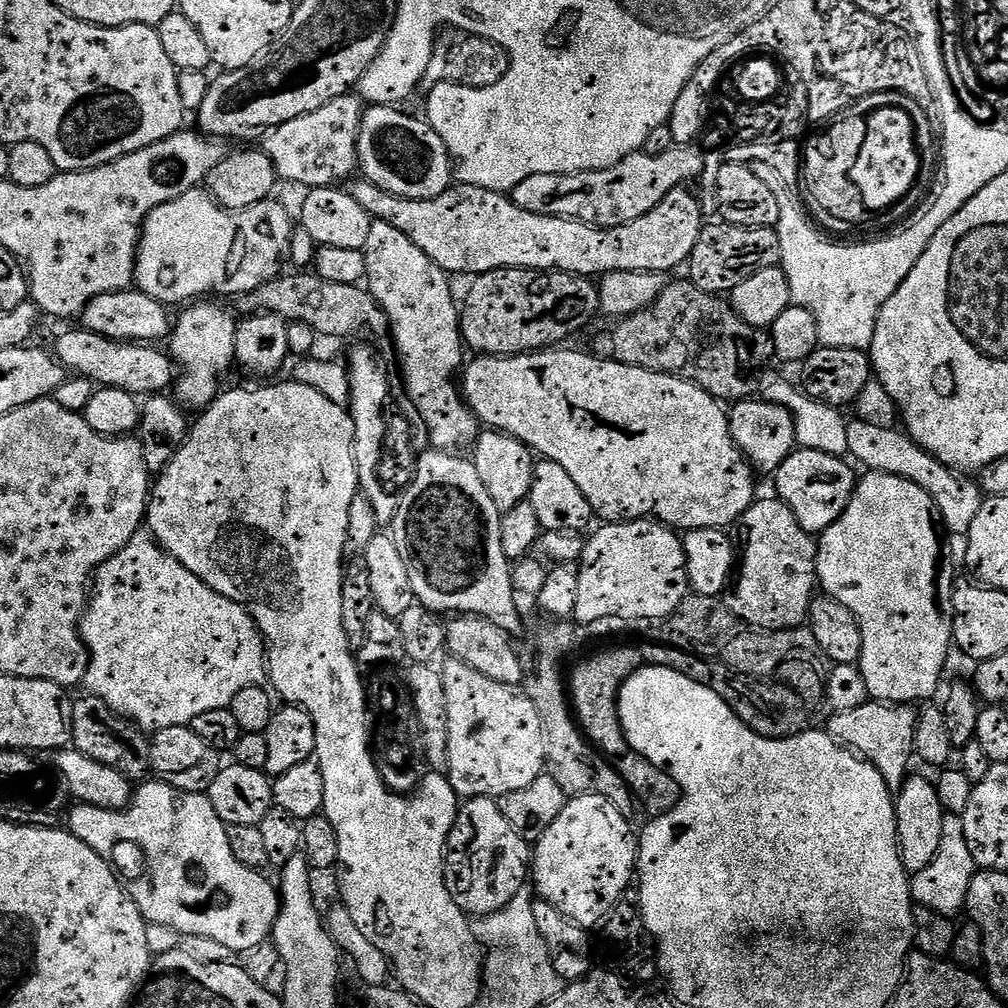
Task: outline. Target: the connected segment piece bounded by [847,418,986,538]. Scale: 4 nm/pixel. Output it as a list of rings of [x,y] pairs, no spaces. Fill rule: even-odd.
[[[857,418],[849,419],[847,423],[847,455],[857,465],[860,463],[861,469],[907,476],[910,482],[922,486],[922,490],[926,490],[926,494],[934,498],[940,516],[944,519],[945,529],[951,535],[953,532],[960,538],[967,537],[970,526],[974,526],[974,517],[977,516],[978,510],[982,510],[986,499],[985,493],[975,479],[948,468],[937,456],[931,456],[925,448],[919,448],[915,440],[903,431],[870,426],[869,423]]]

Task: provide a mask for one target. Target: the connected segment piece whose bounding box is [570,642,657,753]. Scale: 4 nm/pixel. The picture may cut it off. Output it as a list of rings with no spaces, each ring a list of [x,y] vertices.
[[[652,642],[647,643],[628,644],[625,648],[608,648],[605,652],[600,652],[597,656],[592,656],[589,660],[582,661],[573,672],[570,672],[570,707],[581,729],[590,734],[591,739],[605,753],[614,751],[616,744],[623,745],[625,743],[624,731],[619,722],[617,722],[617,701],[620,698],[621,686],[639,668],[646,668],[657,663],[657,645]]]

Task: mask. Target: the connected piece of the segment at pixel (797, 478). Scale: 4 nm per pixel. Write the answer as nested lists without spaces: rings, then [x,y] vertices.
[[[797,447],[774,473],[775,495],[783,500],[786,506],[790,506],[794,518],[798,518],[798,522],[807,532],[822,533],[834,522],[838,522],[838,518],[852,501],[858,476],[857,473],[852,473],[851,467],[853,468],[853,465],[847,459],[839,456]]]

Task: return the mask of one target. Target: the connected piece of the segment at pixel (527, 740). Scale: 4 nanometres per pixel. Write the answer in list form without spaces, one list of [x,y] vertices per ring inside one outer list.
[[[455,658],[442,664],[446,686],[446,710],[448,711],[448,780],[457,797],[491,796],[499,798],[510,790],[522,790],[538,779],[546,768],[546,738],[542,730],[542,718],[530,697],[507,684],[499,684],[486,674],[478,674],[470,666]]]

